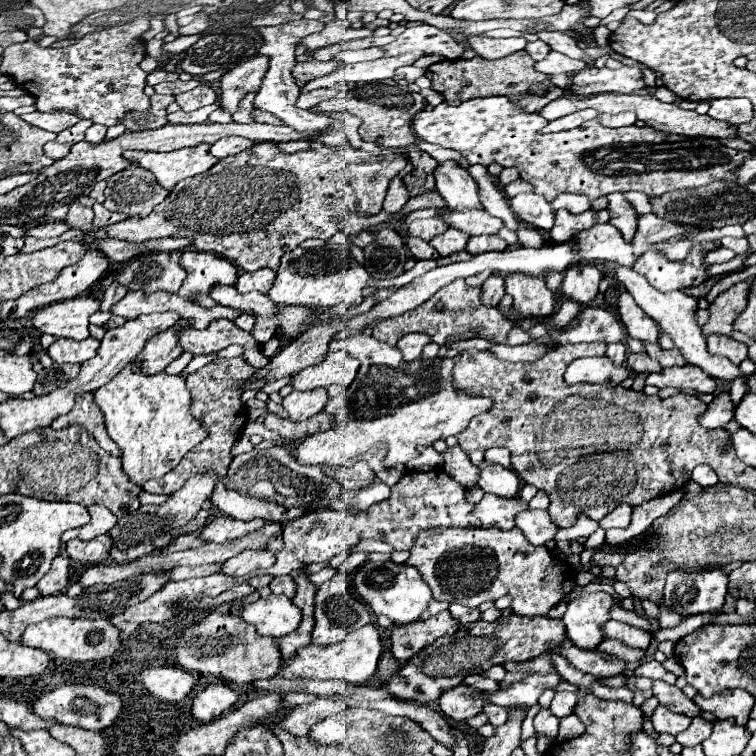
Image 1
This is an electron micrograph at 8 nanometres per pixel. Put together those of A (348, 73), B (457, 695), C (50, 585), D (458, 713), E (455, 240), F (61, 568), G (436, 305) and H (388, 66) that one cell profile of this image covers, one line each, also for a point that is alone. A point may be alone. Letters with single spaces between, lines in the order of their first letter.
A H
B D
C F
E
G

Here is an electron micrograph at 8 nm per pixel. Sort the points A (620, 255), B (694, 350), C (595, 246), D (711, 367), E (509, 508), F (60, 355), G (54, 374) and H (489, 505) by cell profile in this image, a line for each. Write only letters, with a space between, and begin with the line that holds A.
A C
B D
E H
F
G

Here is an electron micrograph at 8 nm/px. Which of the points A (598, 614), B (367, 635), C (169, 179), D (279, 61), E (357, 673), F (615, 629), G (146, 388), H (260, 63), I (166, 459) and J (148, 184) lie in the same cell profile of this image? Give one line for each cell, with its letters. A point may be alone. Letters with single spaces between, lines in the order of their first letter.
A
B E
C
D
F
G I
H
J

